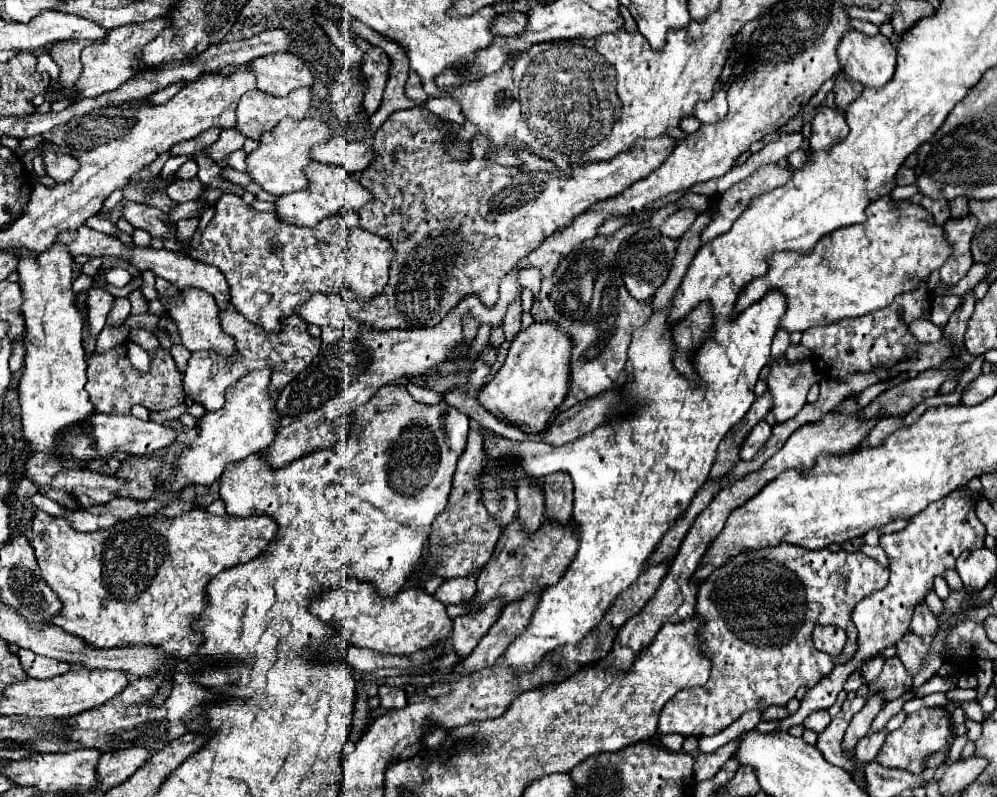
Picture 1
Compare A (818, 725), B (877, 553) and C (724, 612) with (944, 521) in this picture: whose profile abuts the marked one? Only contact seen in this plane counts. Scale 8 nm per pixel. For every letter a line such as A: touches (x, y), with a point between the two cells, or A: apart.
A: touches (813, 712)
B: touches (885, 553)
C: touches (856, 630)

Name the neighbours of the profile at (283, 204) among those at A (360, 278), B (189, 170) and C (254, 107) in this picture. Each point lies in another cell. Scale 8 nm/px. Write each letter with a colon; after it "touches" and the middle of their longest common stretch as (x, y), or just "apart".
A: touches (304, 225)
B: apart
C: apart

